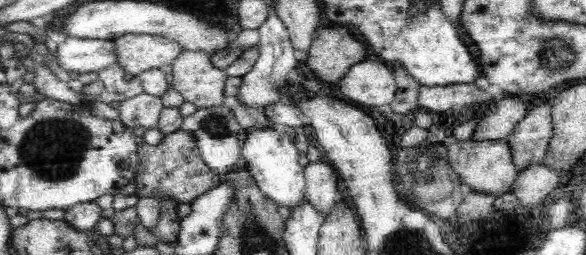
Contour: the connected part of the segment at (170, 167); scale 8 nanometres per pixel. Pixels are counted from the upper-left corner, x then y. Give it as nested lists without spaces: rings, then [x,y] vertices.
[[[175,130],[166,134],[158,145],[146,143],[143,137],[136,140],[139,166],[135,176],[135,195],[139,198],[170,195],[179,203],[191,204],[198,196],[220,184],[220,177],[203,162],[195,139],[188,132]]]

